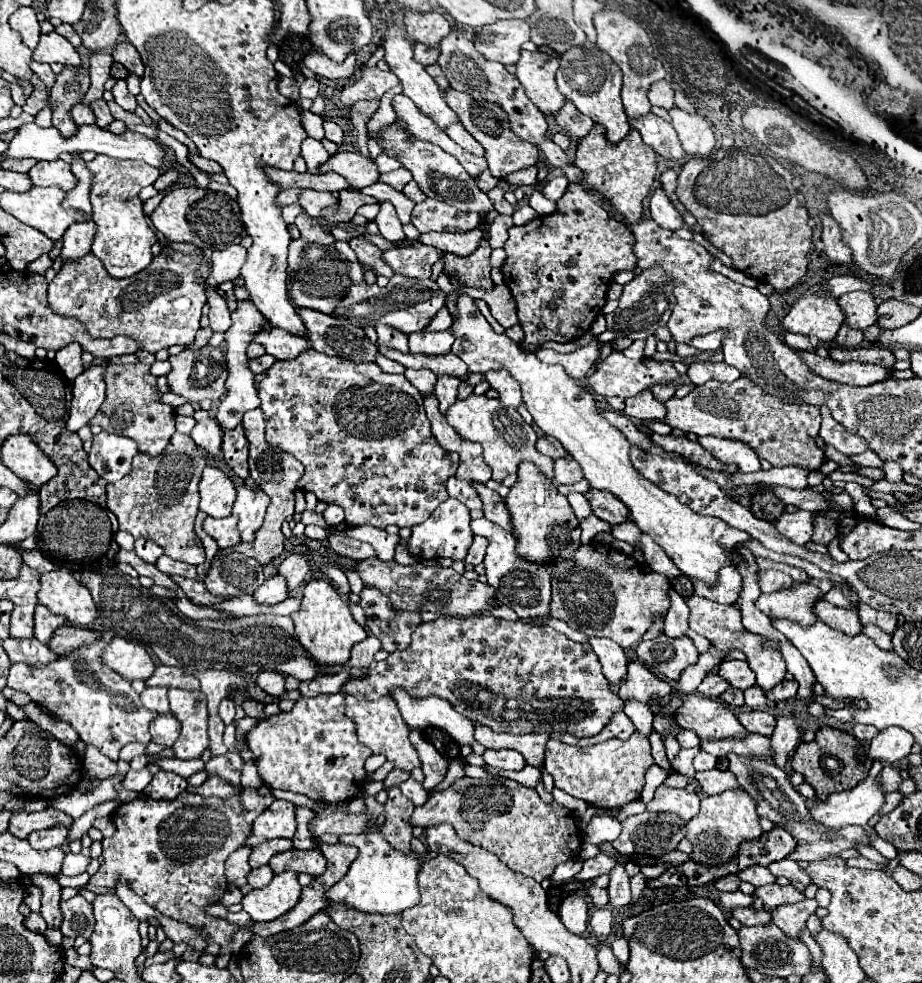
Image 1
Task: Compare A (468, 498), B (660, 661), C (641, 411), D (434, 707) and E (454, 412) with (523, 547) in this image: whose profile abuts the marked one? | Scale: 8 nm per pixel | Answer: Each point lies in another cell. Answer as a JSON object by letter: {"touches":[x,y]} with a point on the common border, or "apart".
{"A":"apart","B":"apart","C":"apart","D":"apart","E":{"touches":[535,466]}}

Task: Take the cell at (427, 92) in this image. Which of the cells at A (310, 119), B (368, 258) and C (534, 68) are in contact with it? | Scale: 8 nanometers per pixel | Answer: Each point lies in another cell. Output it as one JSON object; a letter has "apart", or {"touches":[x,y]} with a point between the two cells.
{"A":"apart","B":"apart","C":"apart"}

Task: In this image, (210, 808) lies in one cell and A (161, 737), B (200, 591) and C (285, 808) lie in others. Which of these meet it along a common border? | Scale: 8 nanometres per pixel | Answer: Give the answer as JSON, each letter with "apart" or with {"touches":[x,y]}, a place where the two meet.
{"A":"apart","B":"apart","C":{"touches":[255,819]}}

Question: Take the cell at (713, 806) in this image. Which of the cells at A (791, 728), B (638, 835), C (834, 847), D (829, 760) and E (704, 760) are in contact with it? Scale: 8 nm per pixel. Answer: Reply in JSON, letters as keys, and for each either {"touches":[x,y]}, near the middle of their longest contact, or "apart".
{"A":"apart","B":{"touches":[684,829]},"C":{"touches":[751,798]},"D":"apart","E":"apart"}

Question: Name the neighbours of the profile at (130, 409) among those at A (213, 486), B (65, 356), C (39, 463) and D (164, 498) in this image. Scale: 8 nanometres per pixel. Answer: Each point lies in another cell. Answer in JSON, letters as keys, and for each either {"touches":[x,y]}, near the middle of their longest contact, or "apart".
{"A":"apart","B":"apart","C":"apart","D":{"touches":[161,451]}}

